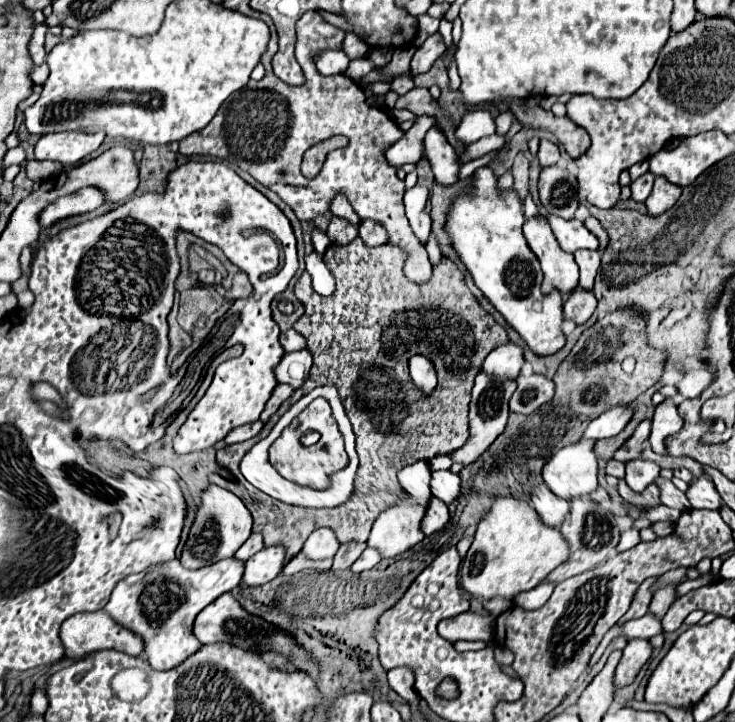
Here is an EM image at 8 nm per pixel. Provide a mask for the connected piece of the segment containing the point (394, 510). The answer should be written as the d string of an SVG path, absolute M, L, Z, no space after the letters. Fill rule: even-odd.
M420 461L420 463L412 463L408 467L404 467L400 473L398 473L398 483L402 487L402 491L408 495L406 499L398 499L396 505L388 507L386 511L382 511L374 525L372 525L372 531L370 531L370 539L368 539L368 547L374 547L380 551L382 557L396 557L400 555L402 551L408 551L410 547L418 545L424 535L420 531L420 521L426 513L426 507L428 507L428 501L432 497L430 493L430 467L426 461Z

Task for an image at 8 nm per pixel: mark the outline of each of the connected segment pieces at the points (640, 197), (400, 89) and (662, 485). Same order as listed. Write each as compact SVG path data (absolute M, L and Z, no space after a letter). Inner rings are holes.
M648 171L646 175L642 175L642 177L638 177L632 185L630 185L630 189L632 189L632 199L634 201L646 201L648 199L648 195L650 195L650 191L652 191L652 183L654 183L654 175Z
M396 77L392 83L390 83L392 91L396 91L398 95L406 95L412 87L414 87L414 81L412 77Z
M659 476L655 483L660 489L660 501L662 501L662 505L674 507L674 509L680 509L680 511L688 511L690 509L690 503L688 503L686 495L682 491L678 491L671 480Z

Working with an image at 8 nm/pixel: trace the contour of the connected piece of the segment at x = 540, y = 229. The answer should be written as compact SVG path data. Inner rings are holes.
M544 217L528 219L522 227L522 233L528 247L540 261L544 273L542 293L548 295L548 291L556 289L560 291L562 299L566 299L574 289L578 289L578 265L574 255L564 253L558 247L558 241L554 239L554 233Z

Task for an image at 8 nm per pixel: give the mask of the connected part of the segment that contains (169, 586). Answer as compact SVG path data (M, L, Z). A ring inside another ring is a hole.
M236 557L212 563L208 567L190 571L178 559L154 565L144 573L126 575L120 579L110 595L104 611L116 621L138 633L144 639L144 657L156 671L168 671L198 651L200 641L192 633L194 617L218 599L222 593L238 587L244 573L244 563Z

